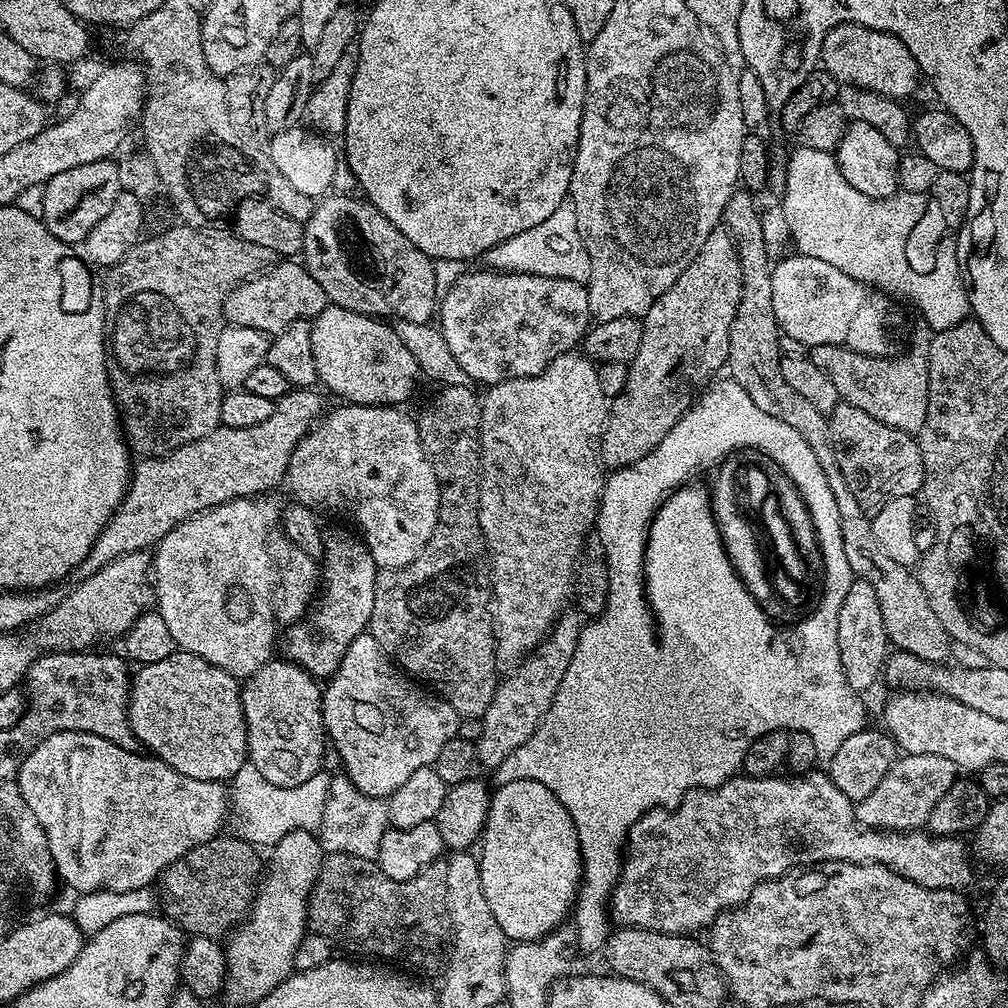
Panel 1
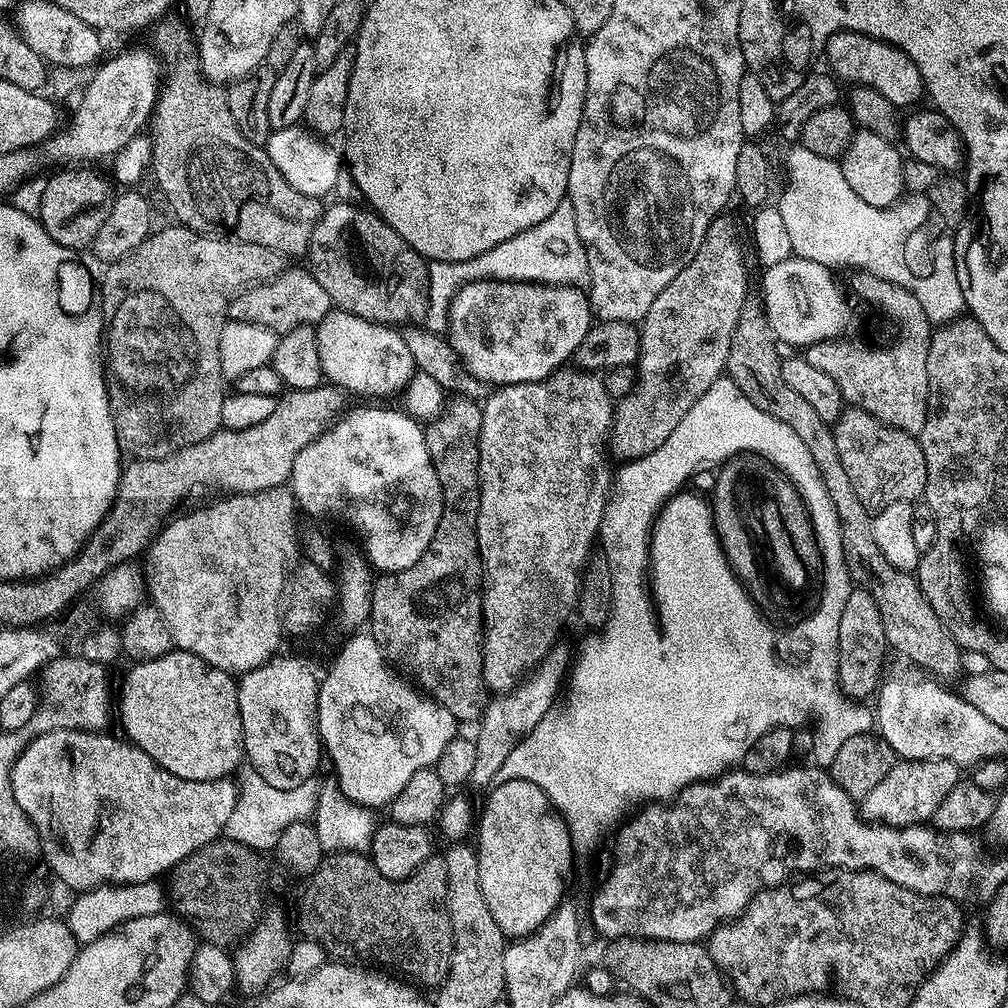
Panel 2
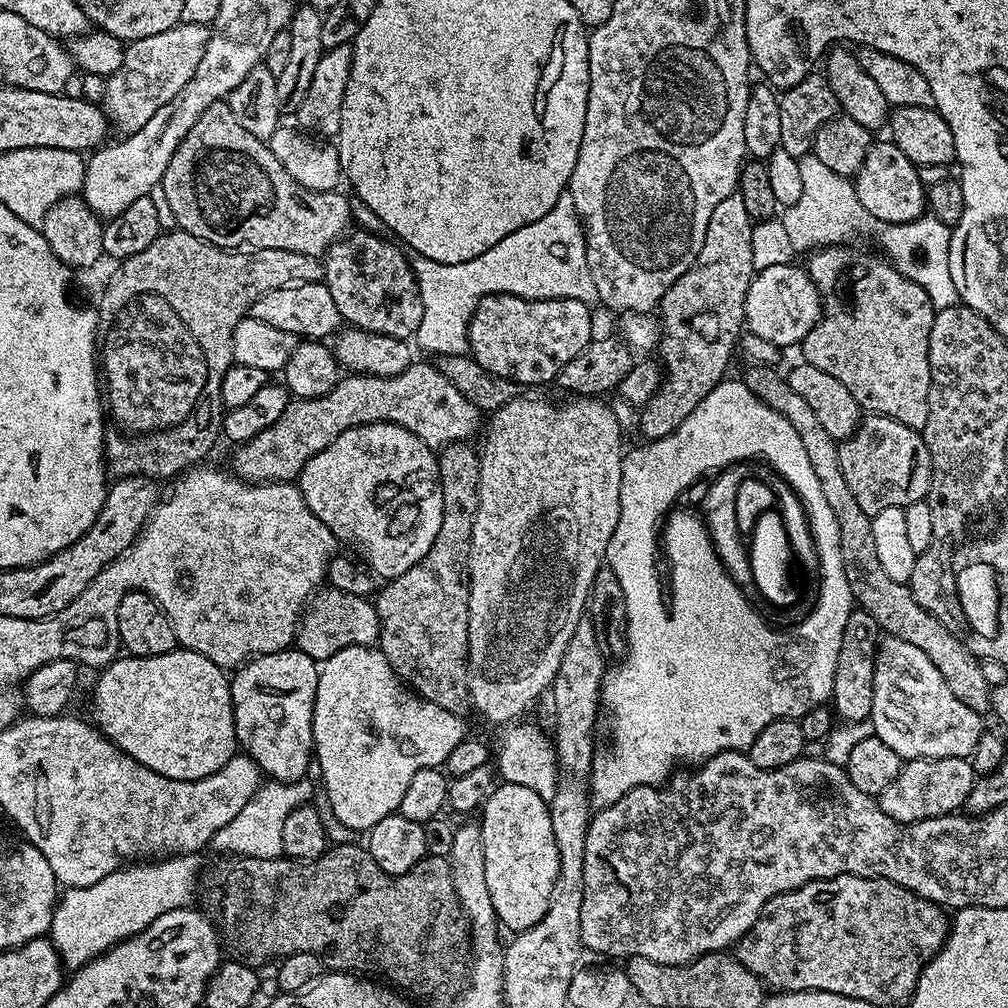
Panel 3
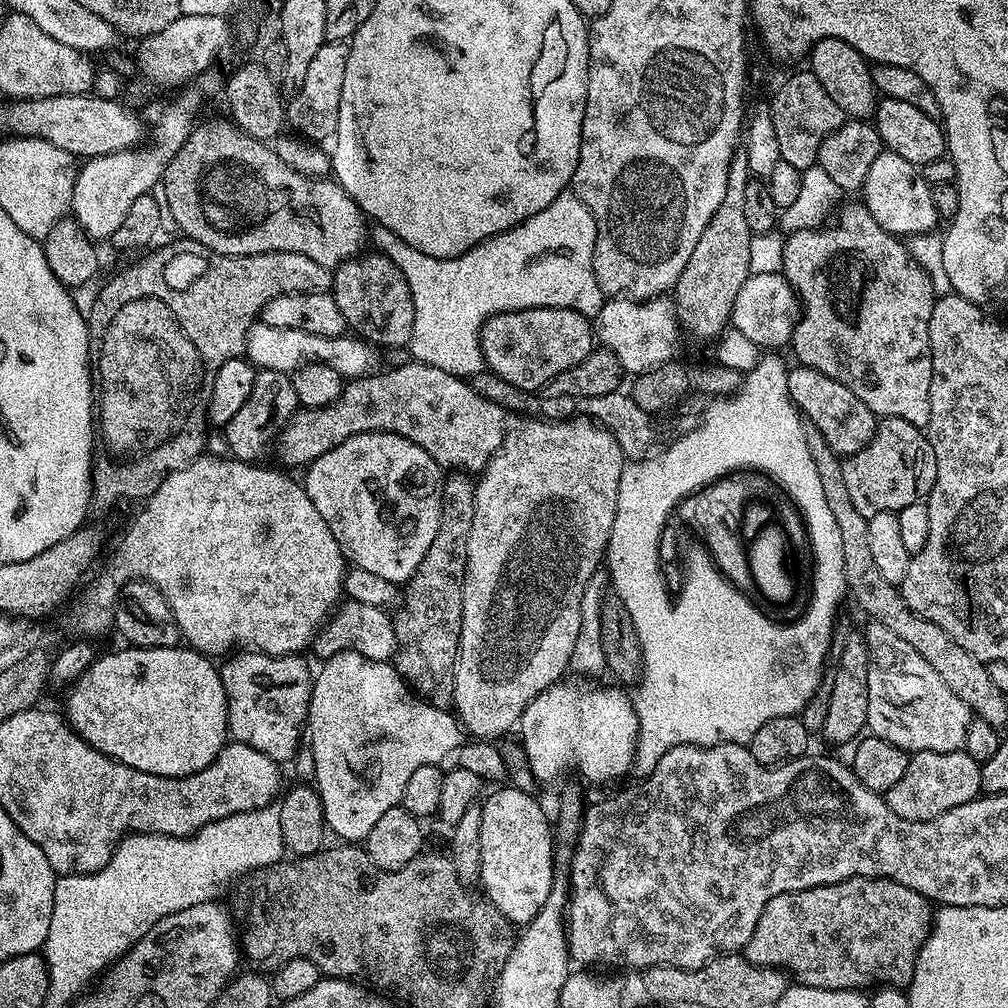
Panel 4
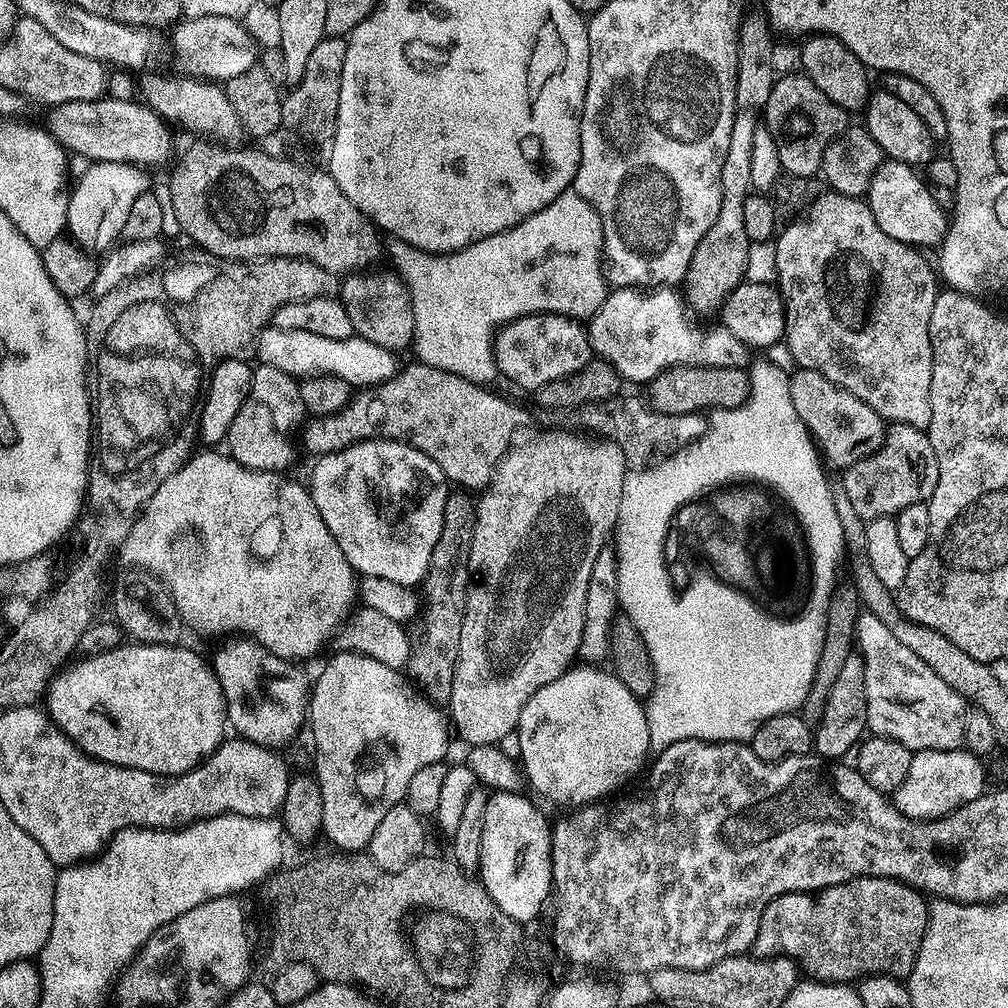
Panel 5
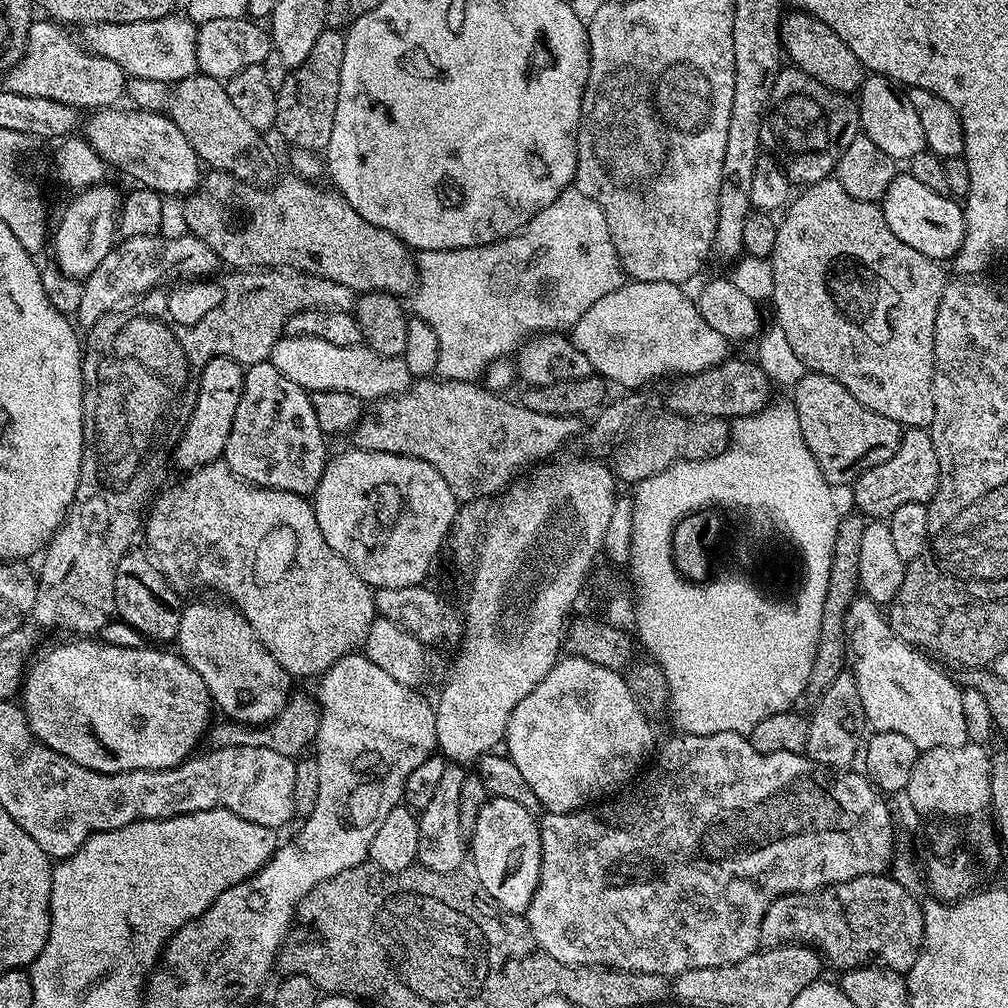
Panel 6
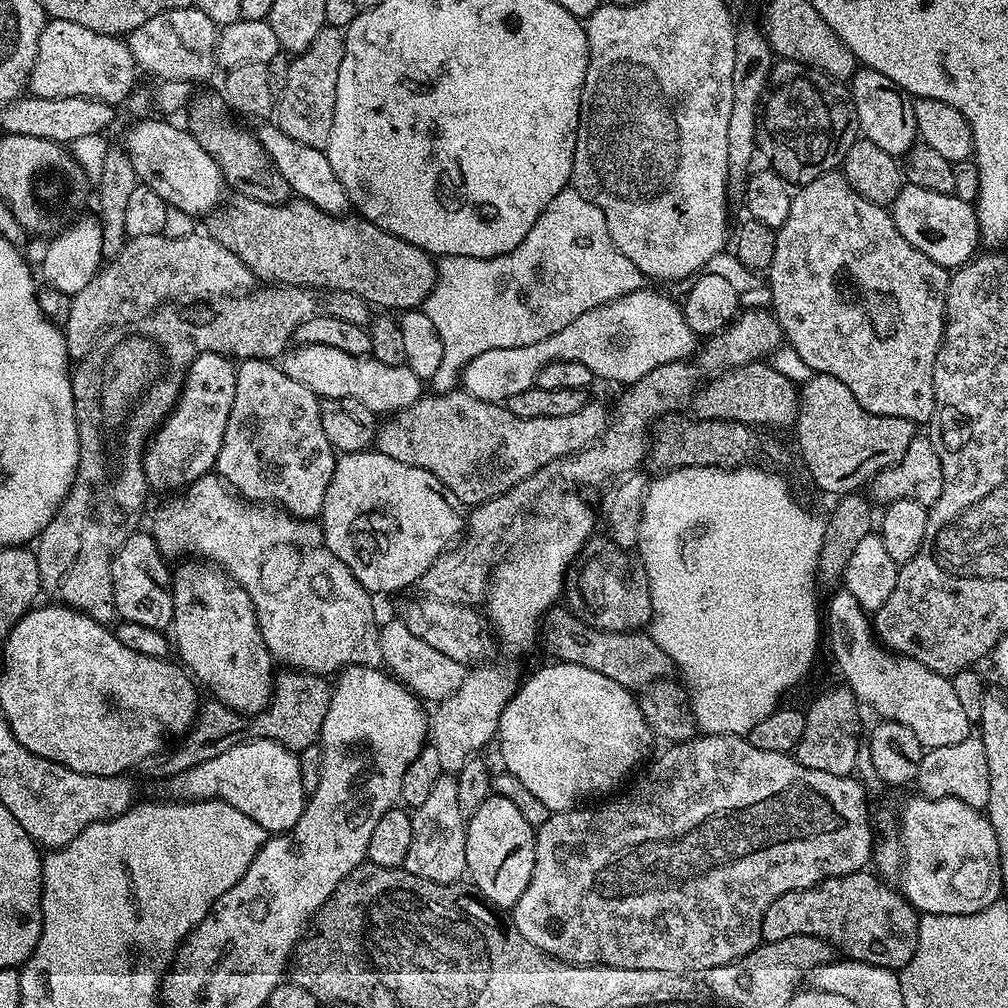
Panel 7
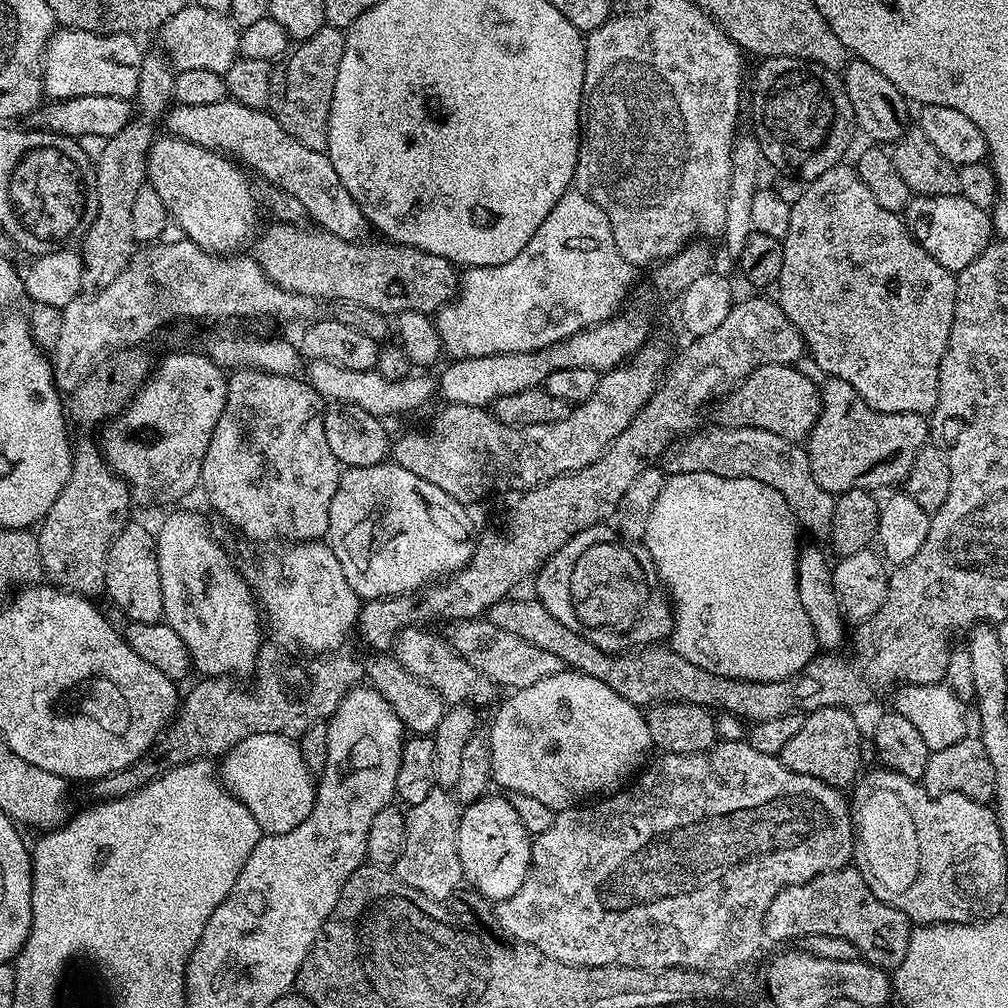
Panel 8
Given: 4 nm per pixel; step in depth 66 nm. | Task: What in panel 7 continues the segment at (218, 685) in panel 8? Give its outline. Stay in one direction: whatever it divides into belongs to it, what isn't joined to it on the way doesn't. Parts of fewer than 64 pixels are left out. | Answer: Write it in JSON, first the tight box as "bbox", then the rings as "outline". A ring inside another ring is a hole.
{"bbox":[138,670,332,782],"outline":[[[284,670],[281,676],[279,673],[275,677],[268,707],[260,712],[235,712],[220,700],[208,698],[205,704],[203,701],[197,707],[196,721],[177,739],[180,741],[173,746],[172,752],[161,750],[155,756],[146,758],[139,764],[138,772],[144,776],[160,778],[164,782],[194,766],[202,766],[202,762],[210,762],[210,758],[218,758],[218,754],[230,750],[230,746],[238,746],[247,740],[273,740],[299,754],[306,746],[319,741],[326,710],[330,710],[331,697],[332,684],[325,677],[316,676],[312,672]]]}

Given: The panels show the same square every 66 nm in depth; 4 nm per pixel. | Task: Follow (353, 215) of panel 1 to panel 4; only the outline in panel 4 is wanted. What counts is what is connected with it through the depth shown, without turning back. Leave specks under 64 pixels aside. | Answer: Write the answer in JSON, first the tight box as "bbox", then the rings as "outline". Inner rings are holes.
{"bbox":[330,250,414,349],"outline":[[[375,250],[369,253],[369,256],[361,254],[345,260],[335,269],[330,289],[332,297],[338,302],[338,310],[342,310],[342,318],[346,318],[348,328],[359,339],[381,349],[403,349],[414,330],[414,302],[410,286],[402,270],[398,270],[390,258]]]}

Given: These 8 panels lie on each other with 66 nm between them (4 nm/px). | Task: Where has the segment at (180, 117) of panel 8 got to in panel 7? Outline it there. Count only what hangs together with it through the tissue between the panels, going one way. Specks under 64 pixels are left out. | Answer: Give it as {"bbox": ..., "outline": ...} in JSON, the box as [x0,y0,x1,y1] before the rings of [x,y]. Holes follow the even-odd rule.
{"bbox":[259,122,349,216],"outline":[[[272,122],[261,123],[259,128],[260,145],[274,162],[278,174],[282,174],[282,178],[286,178],[286,182],[299,199],[318,206],[318,210],[331,216],[342,216],[349,211],[348,195],[338,178],[338,174],[334,174],[334,166],[330,166],[325,149],[306,146],[302,142],[297,142],[296,139],[282,134],[282,130]]]}

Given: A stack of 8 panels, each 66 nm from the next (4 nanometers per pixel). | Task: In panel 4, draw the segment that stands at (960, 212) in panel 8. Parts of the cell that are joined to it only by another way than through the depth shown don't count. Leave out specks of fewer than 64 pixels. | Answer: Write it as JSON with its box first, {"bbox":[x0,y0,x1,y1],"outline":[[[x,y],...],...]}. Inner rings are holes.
{"bbox":[862,150,938,238],"outline":[[[881,150],[866,174],[862,203],[870,210],[874,222],[878,222],[878,226],[882,226],[882,230],[886,230],[891,236],[897,238],[922,236],[937,227],[935,224],[938,213],[931,197],[931,190],[932,185],[924,180],[917,165],[906,162],[906,158],[899,154]]]}

